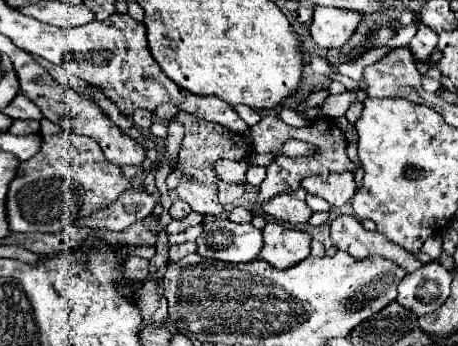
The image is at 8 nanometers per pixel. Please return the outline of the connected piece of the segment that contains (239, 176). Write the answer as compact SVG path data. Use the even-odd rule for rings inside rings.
M247 149L247 153L245 153L245 157L237 163L237 165L224 165L220 164L220 160L215 163L215 171L217 171L217 175L223 179L223 181L227 181L227 183L231 183L231 181L235 181L235 183L245 183L245 171L249 169L249 155L253 153L253 149Z

